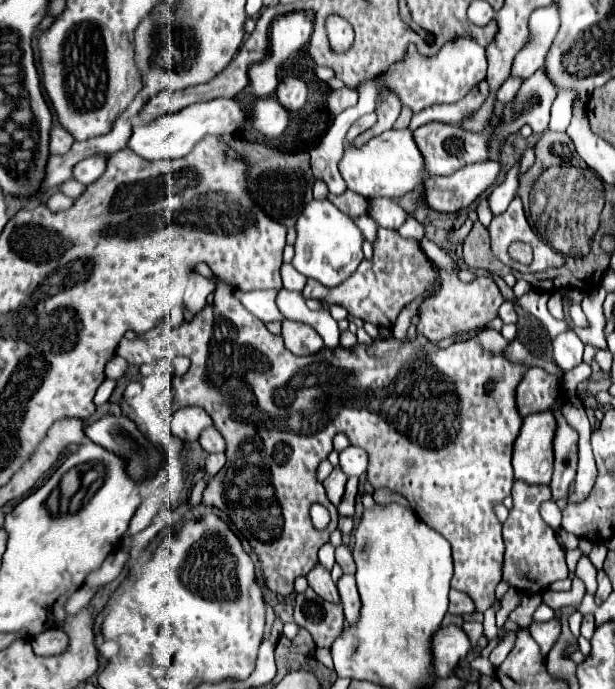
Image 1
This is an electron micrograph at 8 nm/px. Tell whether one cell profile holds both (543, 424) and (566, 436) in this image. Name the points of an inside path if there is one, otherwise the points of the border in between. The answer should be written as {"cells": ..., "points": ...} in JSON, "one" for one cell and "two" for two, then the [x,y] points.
{"cells":"two","points":[[549,485],[551,483],[554,472],[553,442],[557,431],[557,419],[555,418],[554,410],[552,409]]}

